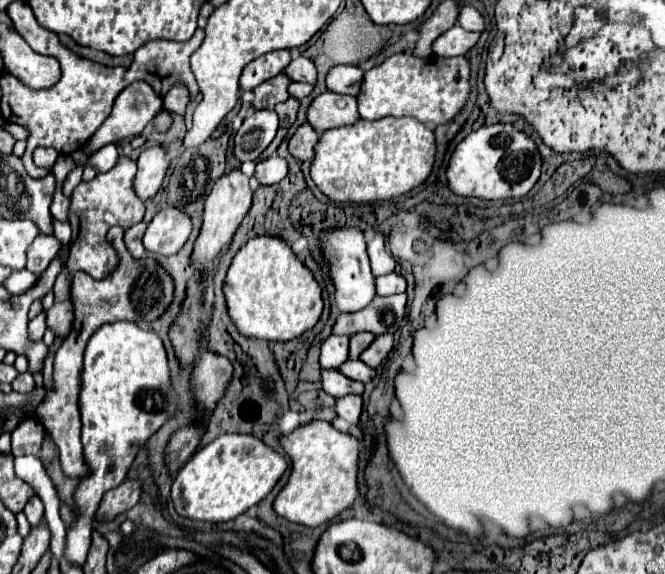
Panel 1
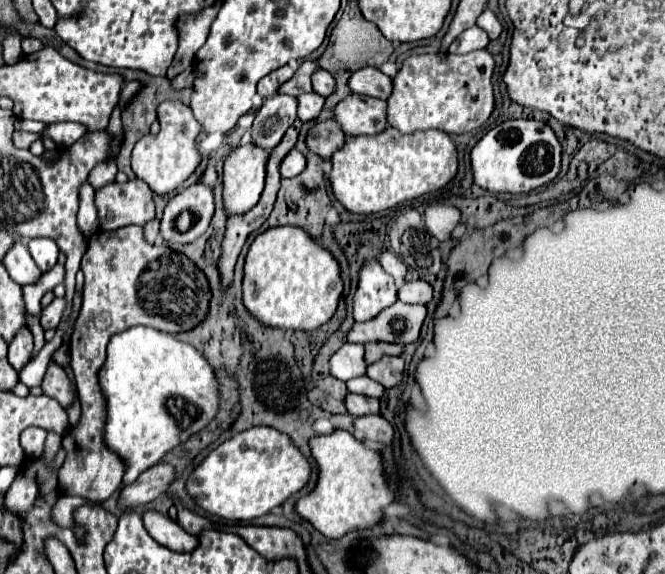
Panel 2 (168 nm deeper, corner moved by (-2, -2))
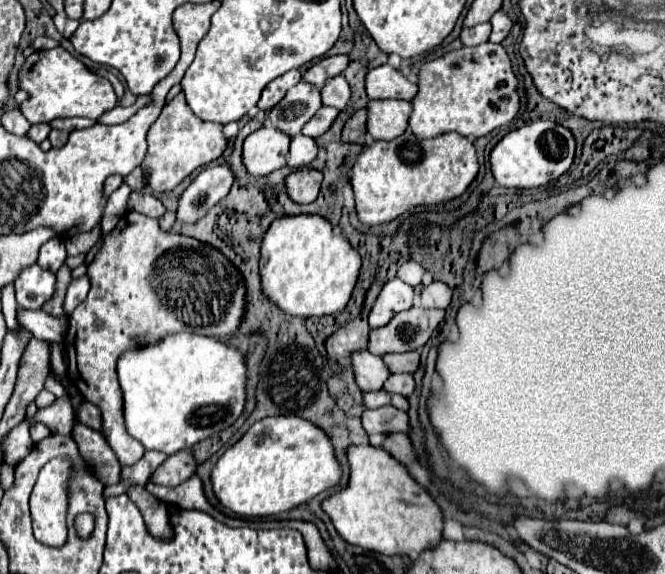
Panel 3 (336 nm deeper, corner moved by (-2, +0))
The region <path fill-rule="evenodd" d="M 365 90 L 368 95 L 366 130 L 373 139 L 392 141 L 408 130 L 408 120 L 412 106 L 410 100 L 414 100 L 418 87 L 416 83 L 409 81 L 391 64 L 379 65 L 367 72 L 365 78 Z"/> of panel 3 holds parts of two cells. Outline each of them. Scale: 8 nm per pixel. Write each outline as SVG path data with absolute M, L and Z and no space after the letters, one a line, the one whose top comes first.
M391 64L379 65L367 72L365 90L368 100L414 100L418 87Z
M385 99L368 100L366 130L373 139L392 141L408 130L412 106L410 101Z

